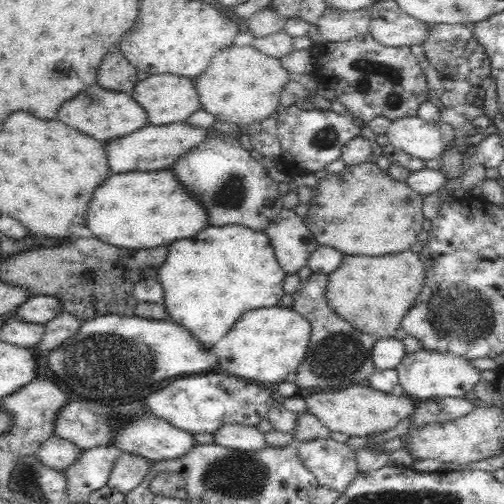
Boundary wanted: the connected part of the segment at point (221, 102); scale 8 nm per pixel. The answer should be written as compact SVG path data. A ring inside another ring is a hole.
M251 45L220 49L200 76L194 78L201 108L216 121L247 127L272 116L280 104L280 93L293 75L282 68L279 58L264 55Z

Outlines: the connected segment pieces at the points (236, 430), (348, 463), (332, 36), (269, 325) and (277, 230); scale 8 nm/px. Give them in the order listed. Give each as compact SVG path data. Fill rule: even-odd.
M225 424L213 432L216 444L243 451L259 451L266 444L264 433L256 427L239 424Z
M331 437L294 442L303 465L317 478L318 485L327 486L341 495L358 476L355 450Z
M330 6L317 20L316 25L321 41L344 42L359 34L368 33L369 24L369 9L342 12Z
M274 305L245 312L212 350L217 356L218 370L258 384L283 382L304 360L310 335L311 324L307 318L291 307Z
M292 209L282 212L262 230L276 253L278 265L286 274L296 274L302 266L308 264L318 243L304 224L303 217Z

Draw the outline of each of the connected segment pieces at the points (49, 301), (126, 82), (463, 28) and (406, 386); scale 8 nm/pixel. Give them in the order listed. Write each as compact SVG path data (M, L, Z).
M36 295L19 304L11 317L44 324L62 312L60 301L55 296Z
M120 50L104 55L97 70L97 83L111 91L129 93L138 82L137 68L134 68Z
M444 24L429 25L427 37L421 42L425 58L440 72L443 78L468 80L477 87L484 78L491 74L491 62L484 47L473 37L472 25Z
M422 348L416 352L406 353L395 369L404 395L417 402L444 396L465 398L466 394L473 392L474 386L480 382L480 370L470 361L451 352L443 353Z

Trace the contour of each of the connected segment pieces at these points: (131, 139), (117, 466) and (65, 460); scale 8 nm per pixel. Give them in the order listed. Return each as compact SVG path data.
M173 123L161 126L146 125L132 134L114 138L110 142L103 144L106 147L106 157L108 166L113 174L123 174L123 172L148 172L160 169L170 169L178 162L180 156L184 156L188 150L196 148L202 140L216 135L212 129L202 129L190 126L185 123Z
M120 453L114 461L107 480L108 488L115 492L127 493L147 475L152 461L132 453Z
M52 435L37 448L35 455L44 466L64 471L80 458L82 451L73 442Z

